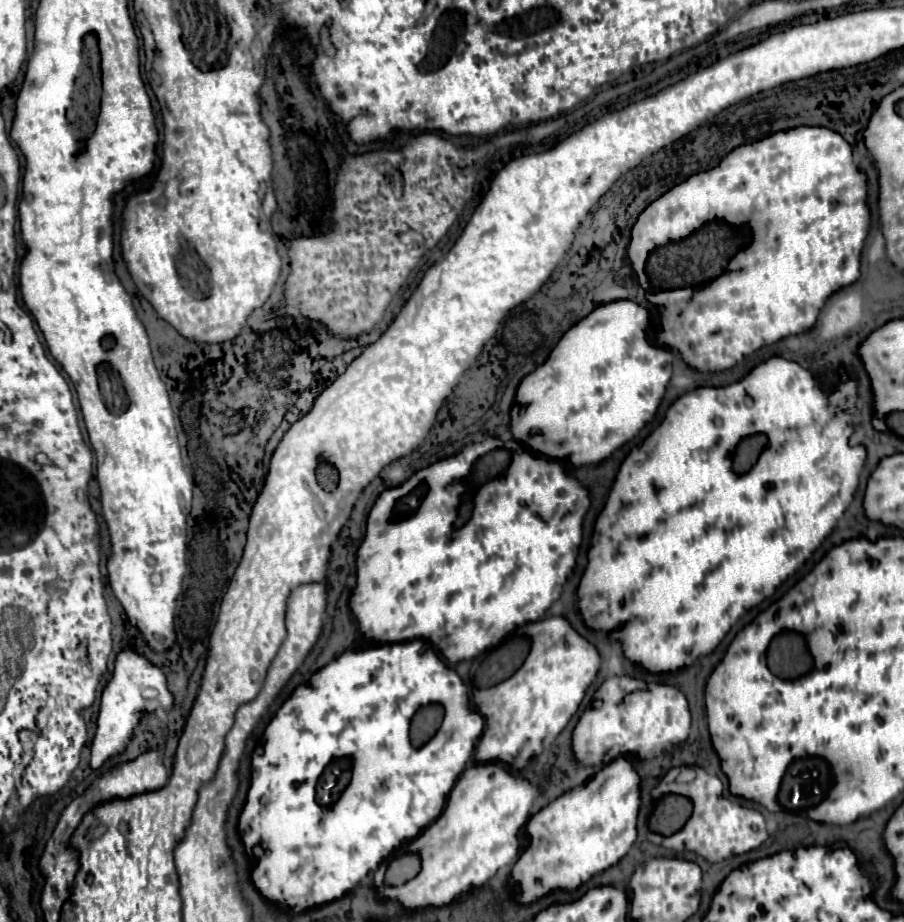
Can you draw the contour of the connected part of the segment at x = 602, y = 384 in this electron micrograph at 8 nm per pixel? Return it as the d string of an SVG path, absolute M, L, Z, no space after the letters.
M630 300L598 306L572 326L554 346L548 360L522 378L510 410L512 436L524 440L534 454L566 464L570 462L572 470L598 464L616 448L632 440L654 418L672 374L674 354L648 340L650 328L650 310Z

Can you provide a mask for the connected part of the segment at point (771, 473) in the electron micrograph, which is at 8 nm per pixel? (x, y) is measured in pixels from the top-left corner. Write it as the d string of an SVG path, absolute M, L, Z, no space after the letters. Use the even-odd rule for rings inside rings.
M770 358L756 366L746 378L740 382L722 386L722 388L698 388L694 392L686 392L680 396L666 412L664 422L636 448L632 450L612 484L612 490L608 494L608 500L598 514L592 530L592 544L588 548L588 566L584 570L584 576L580 580L580 600L578 600L578 612L584 620L584 624L592 630L604 630L610 632L612 638L618 638L622 646L622 654L626 660L638 664L640 668L660 674L660 672L674 672L694 662L696 658L710 654L720 640L726 636L726 632L732 628L732 624L752 606L760 604L764 598L772 596L776 588L794 574L822 544L822 540L830 534L836 520L846 512L848 504L852 502L852 496L858 486L858 476L864 466L866 450L862 446L850 446L848 438L852 434L850 428L850 414L856 408L856 380L852 380L848 374L840 372L842 382L826 396L824 390L820 390L816 378L810 370L804 370L796 362L788 362L784 358ZM746 432L766 432L768 436L768 448L764 454L760 454L758 462L752 466L752 470L744 476L734 476L730 472L730 456L738 442L746 438Z

